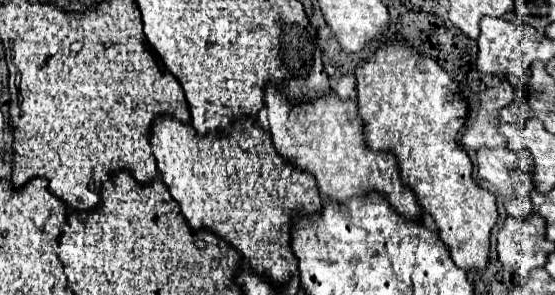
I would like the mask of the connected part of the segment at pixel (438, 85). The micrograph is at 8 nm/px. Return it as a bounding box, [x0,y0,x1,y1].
[355,45,497,269]

